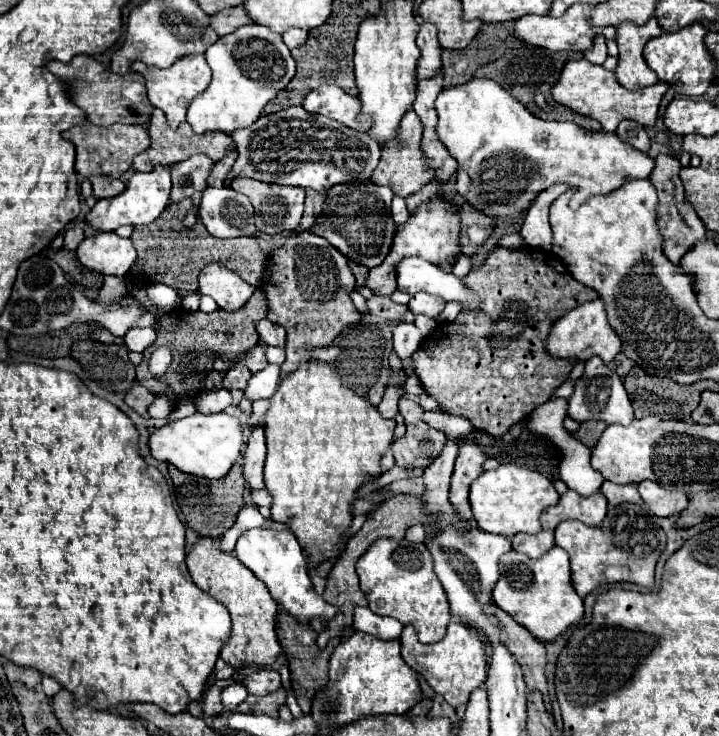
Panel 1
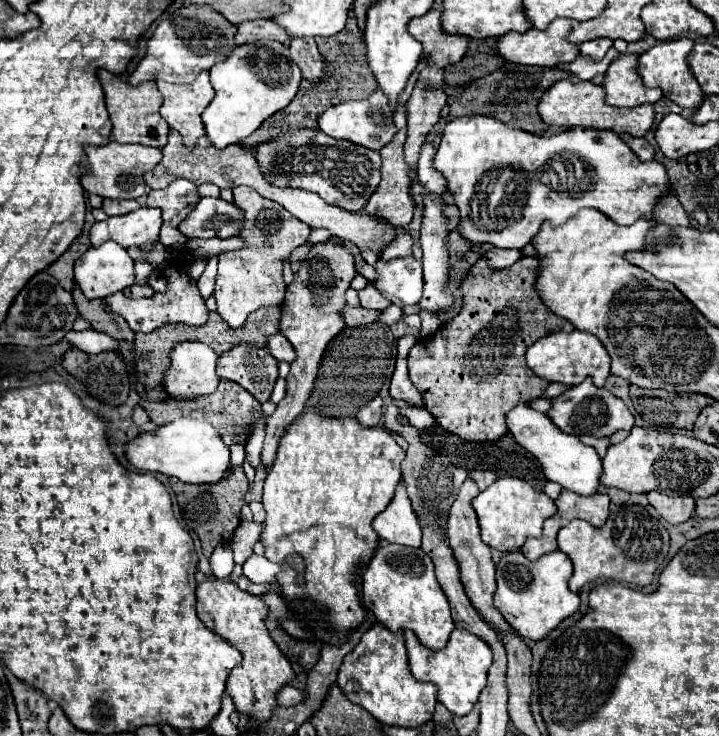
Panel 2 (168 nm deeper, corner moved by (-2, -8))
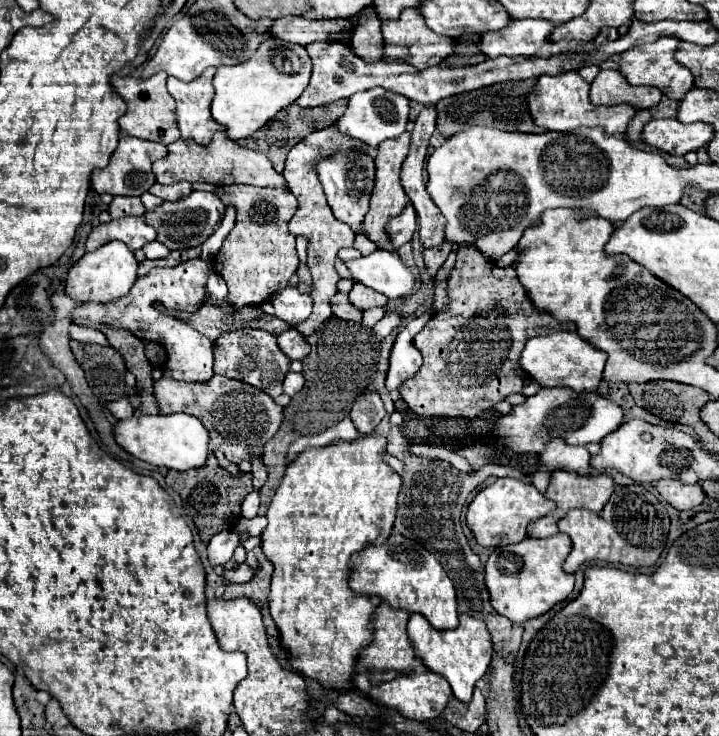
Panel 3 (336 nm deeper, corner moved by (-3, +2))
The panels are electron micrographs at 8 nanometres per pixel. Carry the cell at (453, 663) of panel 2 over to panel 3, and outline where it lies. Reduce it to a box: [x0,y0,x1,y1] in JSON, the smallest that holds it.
[407,612,493,704]

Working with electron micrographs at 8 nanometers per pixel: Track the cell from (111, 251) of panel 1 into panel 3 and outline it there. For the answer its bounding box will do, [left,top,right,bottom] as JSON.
[65,242,139,304]

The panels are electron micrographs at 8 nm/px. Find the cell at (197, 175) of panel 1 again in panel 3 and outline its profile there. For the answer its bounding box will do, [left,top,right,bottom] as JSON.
[149,182,191,200]

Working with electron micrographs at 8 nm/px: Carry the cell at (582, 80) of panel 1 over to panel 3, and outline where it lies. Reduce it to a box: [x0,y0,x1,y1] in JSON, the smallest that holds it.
[529,72,637,136]

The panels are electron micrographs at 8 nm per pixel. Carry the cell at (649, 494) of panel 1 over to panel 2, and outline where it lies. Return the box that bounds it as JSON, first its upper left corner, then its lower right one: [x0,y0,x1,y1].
[648,492,696,524]

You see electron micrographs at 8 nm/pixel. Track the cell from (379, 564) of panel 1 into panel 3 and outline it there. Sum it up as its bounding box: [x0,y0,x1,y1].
[349,534,459,630]

